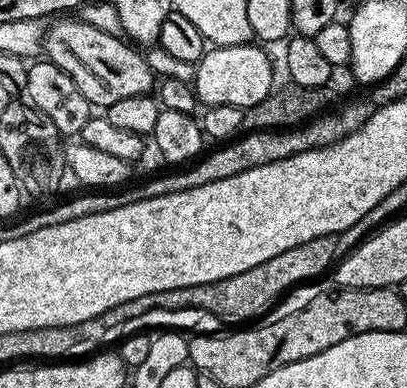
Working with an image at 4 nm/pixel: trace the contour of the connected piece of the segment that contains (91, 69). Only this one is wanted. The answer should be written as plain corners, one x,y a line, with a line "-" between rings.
75,16
52,21
46,31
46,61
57,64
57,68
64,70
73,84
81,88
81,96
85,96
85,100
95,108
106,108
117,104
117,100
125,100
125,96
144,93
141,80
145,76
145,70
143,58
138,52
140,53
130,41
124,40
120,35
110,35
109,32
95,28
93,24
80,22

